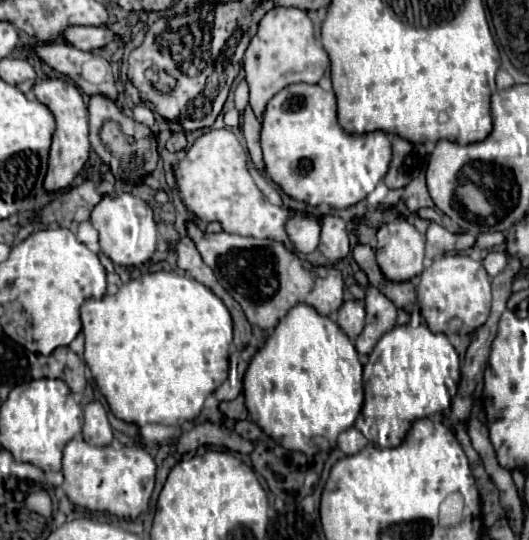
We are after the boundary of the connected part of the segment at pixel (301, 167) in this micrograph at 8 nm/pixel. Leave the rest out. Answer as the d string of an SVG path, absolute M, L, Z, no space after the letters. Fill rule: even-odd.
M290 84L280 90L266 106L262 122L262 152L268 176L294 200L308 206L326 204L330 208L342 210L364 200L376 184L386 176L388 164L392 160L392 146L384 132L368 134L348 134L342 130L336 118L336 96L334 92L322 90L318 84Z

